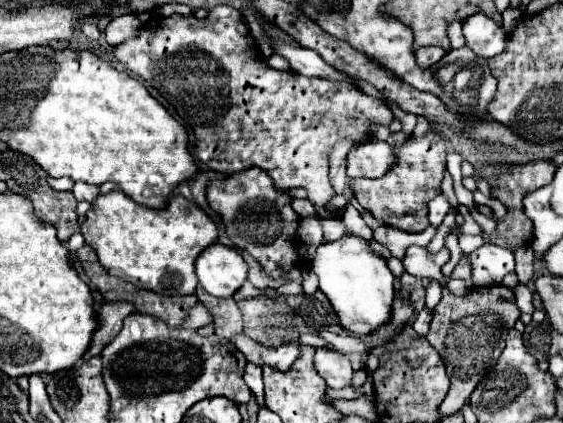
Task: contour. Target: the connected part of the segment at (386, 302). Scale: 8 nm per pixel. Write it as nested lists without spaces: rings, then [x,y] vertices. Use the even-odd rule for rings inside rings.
[[[345,235],[345,239],[319,245],[313,271],[319,277],[319,289],[327,295],[339,317],[339,325],[353,337],[365,337],[389,321],[395,299],[393,273],[385,259],[367,251],[367,241],[363,237]]]

